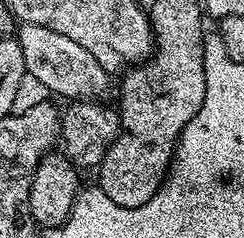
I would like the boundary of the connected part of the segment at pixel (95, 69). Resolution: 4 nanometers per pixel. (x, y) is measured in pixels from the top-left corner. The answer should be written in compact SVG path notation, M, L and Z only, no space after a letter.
M31 23L21 24L17 31L16 38L20 53L24 53L26 74L36 77L36 81L40 81L40 85L44 85L51 96L63 95L66 101L90 101L95 97L104 97L102 95L109 91L109 72L103 69L100 61L96 61L96 57L92 57L92 53L88 53L88 49L64 37L64 33Z

